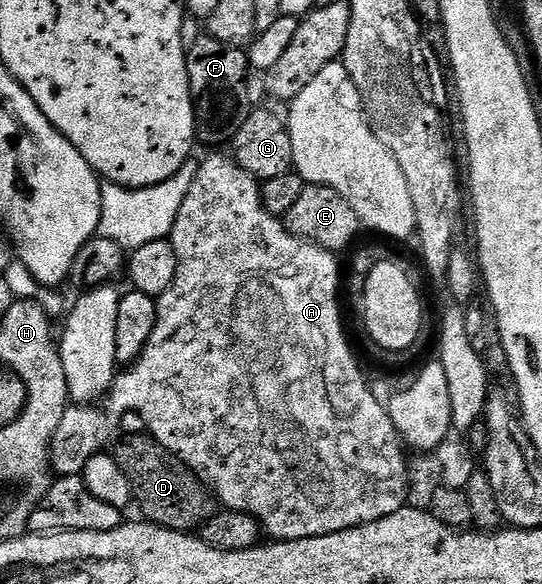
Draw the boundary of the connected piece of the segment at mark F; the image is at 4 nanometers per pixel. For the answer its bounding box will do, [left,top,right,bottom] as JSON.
[186,33,254,143]

